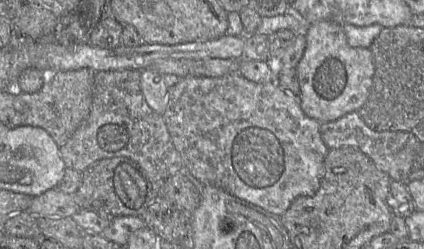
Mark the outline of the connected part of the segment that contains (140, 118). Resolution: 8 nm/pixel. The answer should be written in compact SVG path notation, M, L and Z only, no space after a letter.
M139 70L99 71L95 73L89 116L60 148L67 168L83 172L96 161L125 157L136 162L155 183L183 172L182 158L175 149L163 115L152 110L143 96Z

